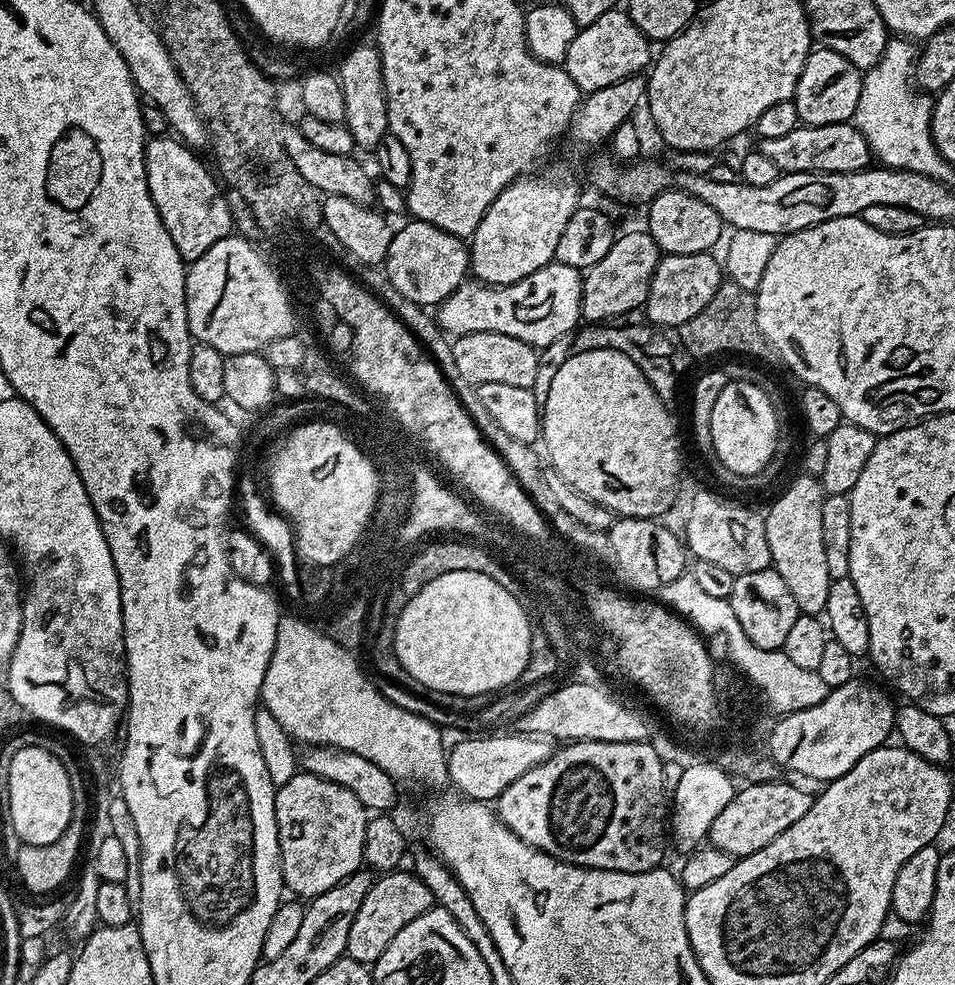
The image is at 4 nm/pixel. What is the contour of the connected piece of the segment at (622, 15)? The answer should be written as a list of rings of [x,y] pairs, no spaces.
[[[614,7],[602,14],[598,22],[590,22],[590,26],[577,31],[562,67],[570,74],[570,78],[574,78],[581,93],[587,94],[602,90],[602,86],[614,86],[627,76],[643,73],[654,56],[651,47],[653,45],[648,37],[642,34],[642,30],[638,30],[638,26],[634,26],[627,11]]]

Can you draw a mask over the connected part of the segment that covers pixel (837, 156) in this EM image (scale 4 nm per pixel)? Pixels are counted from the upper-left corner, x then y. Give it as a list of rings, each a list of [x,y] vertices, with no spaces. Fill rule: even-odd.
[[[855,123],[831,124],[830,126],[801,126],[790,130],[782,138],[760,140],[758,150],[771,158],[774,166],[786,172],[853,172],[869,167],[873,159],[872,149]]]

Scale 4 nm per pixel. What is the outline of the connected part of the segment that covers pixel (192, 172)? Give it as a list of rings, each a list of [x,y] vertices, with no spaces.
[[[168,134],[153,136],[144,145],[150,198],[166,226],[166,234],[170,234],[170,242],[174,242],[178,254],[186,262],[202,258],[214,242],[224,240],[233,231],[229,197],[220,193],[217,177],[211,172],[212,177],[196,156],[199,155],[187,144]]]

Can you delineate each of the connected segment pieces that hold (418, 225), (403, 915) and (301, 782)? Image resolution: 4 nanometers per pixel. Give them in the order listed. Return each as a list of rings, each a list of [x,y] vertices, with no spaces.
[[[409,219],[409,224],[397,227],[392,233],[390,250],[386,254],[382,271],[390,286],[410,298],[410,302],[425,306],[439,306],[470,276],[470,248],[461,237],[450,234],[430,222]]]
[[[402,871],[385,872],[379,878],[373,879],[372,888],[366,898],[362,898],[362,906],[358,906],[358,914],[354,914],[354,923],[350,925],[350,938],[346,938],[347,959],[369,966],[375,964],[386,946],[394,942],[394,934],[398,934],[402,926],[414,922],[414,918],[433,907],[432,894],[419,877],[411,871]]]
[[[301,771],[294,778],[290,778],[290,782],[279,785],[276,789],[276,825],[284,888],[311,898],[321,896],[326,890],[341,884],[348,876],[354,875],[364,858],[363,840],[368,819],[362,802],[358,802],[358,798],[354,798],[350,790],[329,780],[312,776],[309,772]]]

